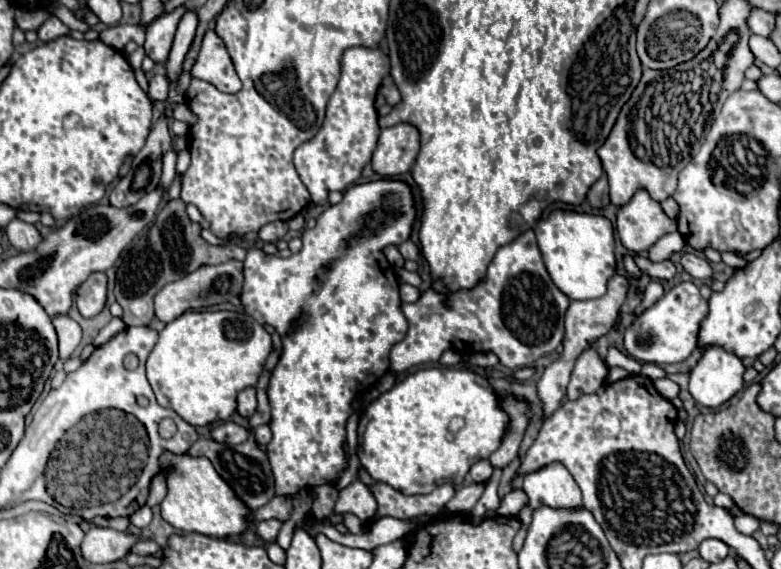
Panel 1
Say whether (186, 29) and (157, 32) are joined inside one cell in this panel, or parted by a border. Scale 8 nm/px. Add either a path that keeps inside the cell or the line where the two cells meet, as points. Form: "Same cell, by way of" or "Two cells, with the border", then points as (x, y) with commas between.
Two cells, with the border (163, 66), (167, 63), (178, 23), (180, 22), (182, 15), (184, 15), (184, 13), (186, 12), (186, 8)

